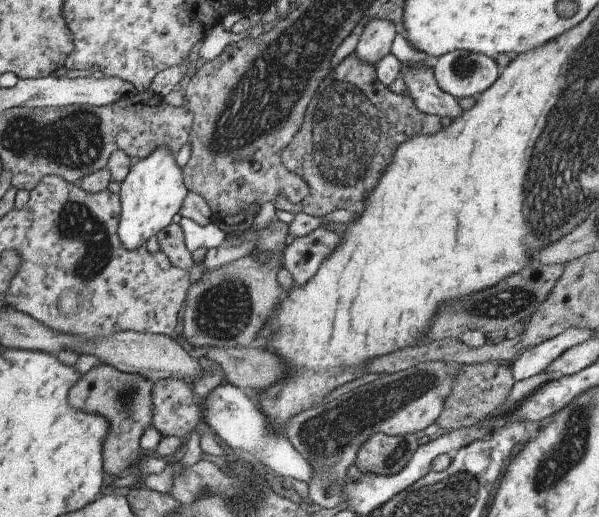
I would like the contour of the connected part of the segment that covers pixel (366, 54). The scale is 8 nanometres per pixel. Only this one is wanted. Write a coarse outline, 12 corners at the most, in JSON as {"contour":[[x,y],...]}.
{"contour":[[370,18],[354,53],[374,64],[389,53],[395,36],[389,19]]}

